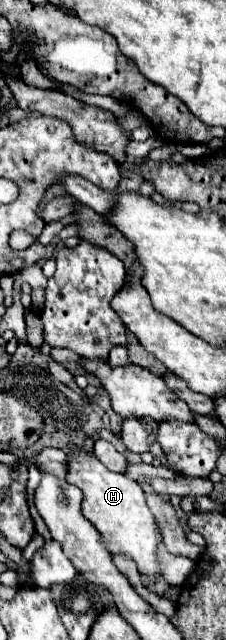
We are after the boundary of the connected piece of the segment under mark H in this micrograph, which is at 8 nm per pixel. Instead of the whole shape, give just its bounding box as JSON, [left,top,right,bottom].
[66,453,162,579]

